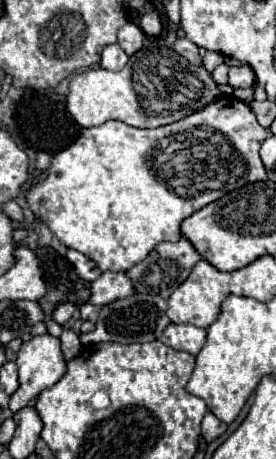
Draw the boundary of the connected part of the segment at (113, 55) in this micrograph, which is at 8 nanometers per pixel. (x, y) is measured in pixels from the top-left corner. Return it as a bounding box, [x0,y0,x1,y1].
[101,44,129,70]

